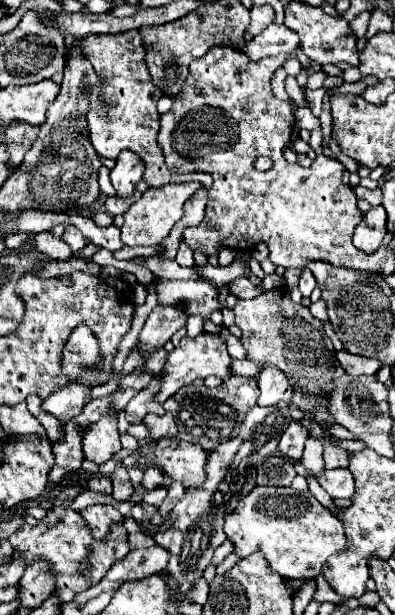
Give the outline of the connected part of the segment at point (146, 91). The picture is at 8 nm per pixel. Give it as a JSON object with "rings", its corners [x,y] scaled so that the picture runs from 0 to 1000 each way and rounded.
{"rings":[[[347,47],[296,54],[296,57],[225,57],[200,67],[205,80],[225,80],[220,96],[230,99],[235,112],[266,125],[266,138],[256,148],[256,158],[225,174],[215,193],[220,193],[220,213],[225,229],[235,242],[246,242],[251,255],[291,259],[311,242],[327,242],[347,249],[367,262],[367,285],[362,294],[377,304],[408,304],[423,298],[468,298],[468,294],[504,294],[509,281],[433,281],[418,268],[418,255],[408,252],[408,239],[397,233],[403,216],[403,180],[397,164],[413,154],[408,145],[397,145],[382,135],[382,125],[372,119],[367,106],[367,80],[357,70],[357,57]]]}

